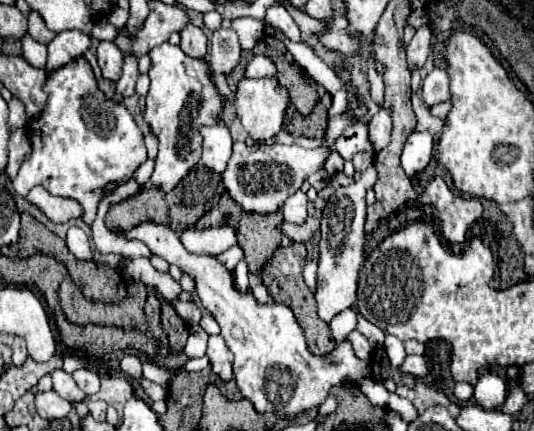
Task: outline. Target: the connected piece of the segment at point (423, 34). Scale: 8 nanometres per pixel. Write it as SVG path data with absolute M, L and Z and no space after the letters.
M422 26L416 30L414 38L408 42L406 46L406 56L408 56L408 66L412 68L422 68L428 54L430 54L430 40L432 40L432 32L428 26Z

